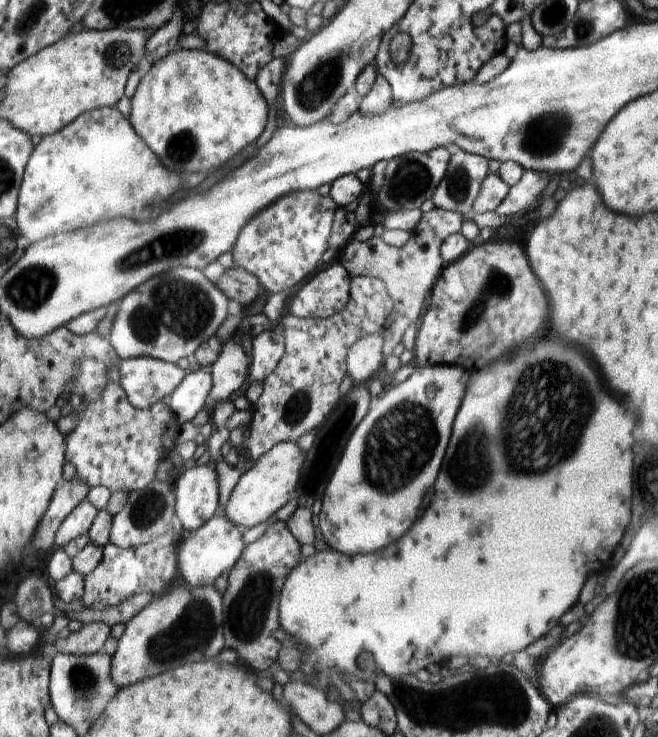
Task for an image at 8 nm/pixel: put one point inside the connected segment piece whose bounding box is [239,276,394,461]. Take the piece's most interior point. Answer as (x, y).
(302, 392)

